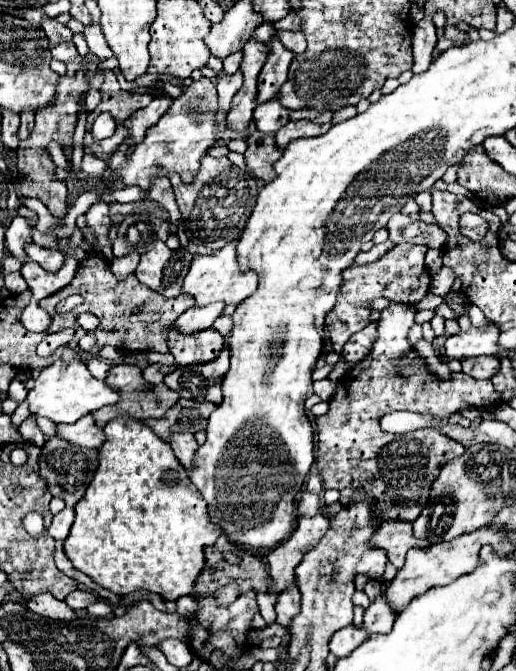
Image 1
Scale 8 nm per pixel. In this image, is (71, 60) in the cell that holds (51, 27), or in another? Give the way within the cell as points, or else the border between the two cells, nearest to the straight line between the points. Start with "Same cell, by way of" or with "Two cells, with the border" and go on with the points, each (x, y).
Two cells, with the border (52, 46), (61, 44), (61, 42), (72, 41)

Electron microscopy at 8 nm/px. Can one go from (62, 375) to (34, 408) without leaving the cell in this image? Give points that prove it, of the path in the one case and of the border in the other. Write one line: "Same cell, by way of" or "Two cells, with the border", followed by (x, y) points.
Same cell, by way of (59, 386)

